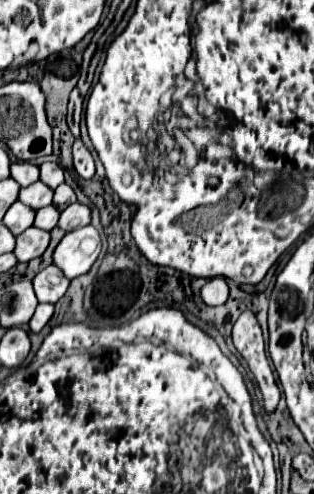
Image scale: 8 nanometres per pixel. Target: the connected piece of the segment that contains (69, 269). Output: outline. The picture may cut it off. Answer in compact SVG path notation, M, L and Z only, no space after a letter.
M93 225L69 231L53 253L53 261L69 279L75 279L91 269L101 253L101 235Z

